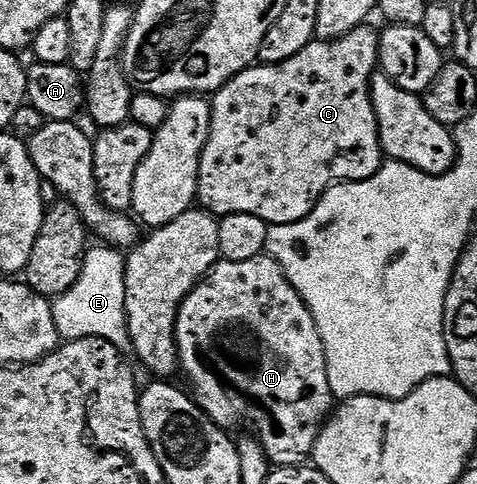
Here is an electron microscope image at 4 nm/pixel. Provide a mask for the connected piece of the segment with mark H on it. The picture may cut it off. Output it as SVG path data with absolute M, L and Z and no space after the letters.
M262 255L255 259L243 259L242 261L218 260L207 276L185 296L185 302L181 304L181 309L175 318L175 340L180 372L182 374L185 372L186 379L193 384L192 396L215 424L226 431L234 431L233 429L239 428L240 425L246 425L249 428L246 430L255 434L263 451L274 466L300 465L310 460L317 437L321 433L321 427L334 408L335 398L329 386L325 348L323 339L319 335L319 327L315 327L315 319L311 315L311 311L303 303L301 296L291 287L291 283L285 277L285 272L281 270L275 258Z

